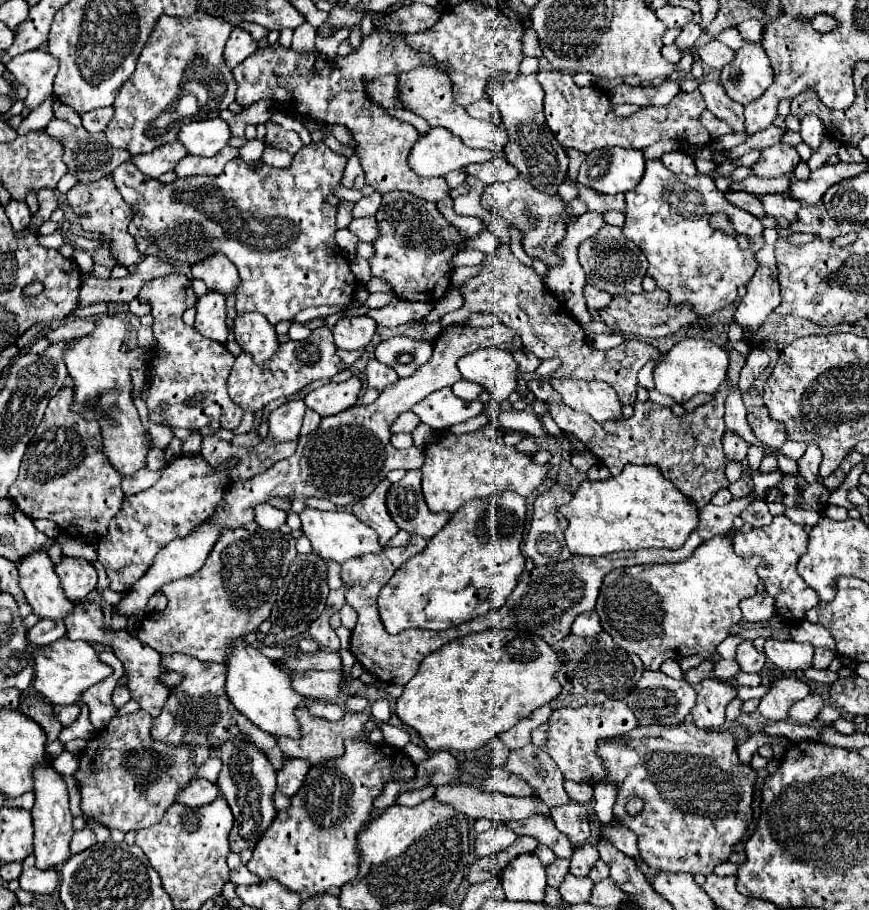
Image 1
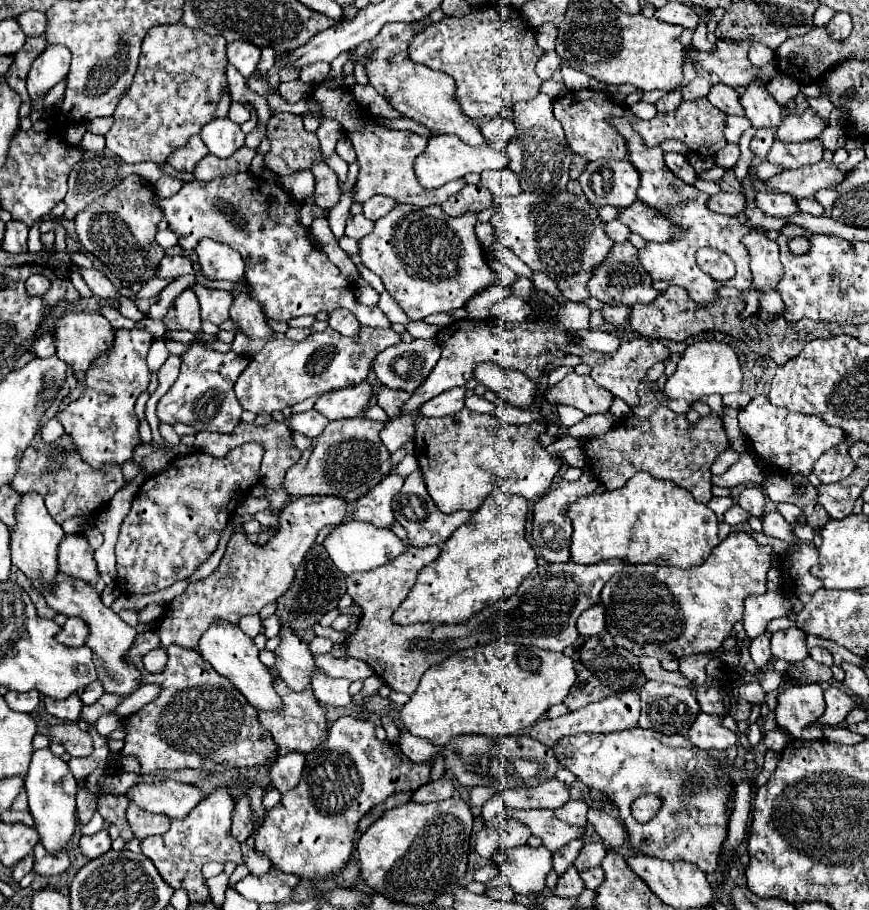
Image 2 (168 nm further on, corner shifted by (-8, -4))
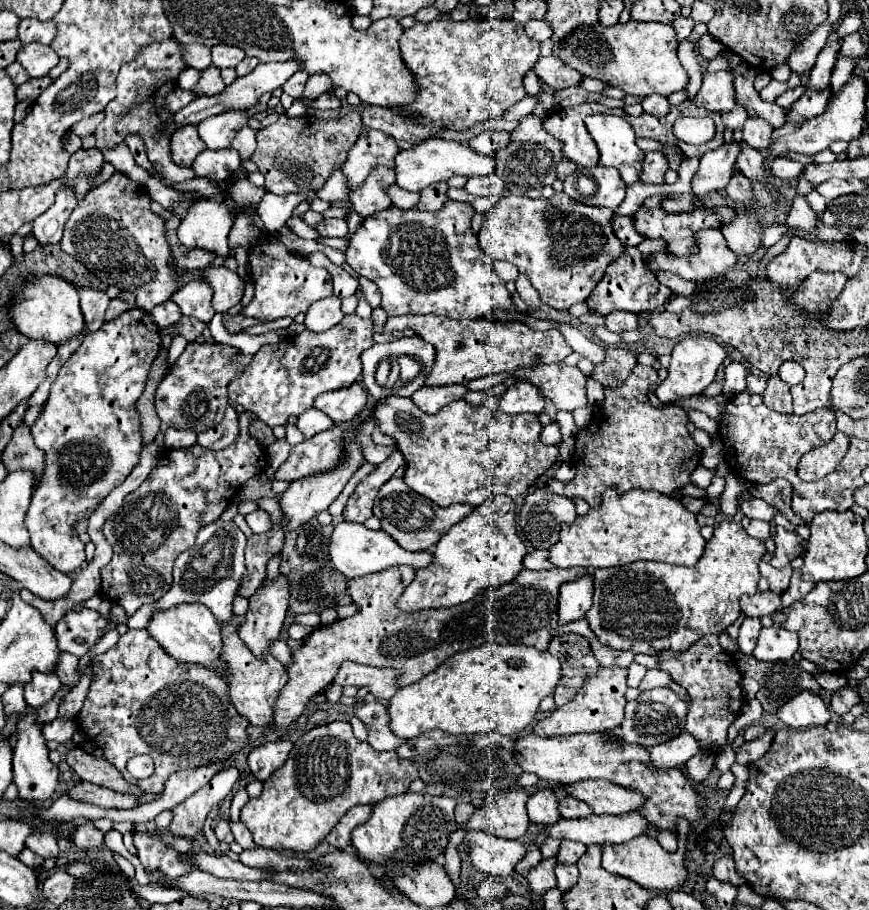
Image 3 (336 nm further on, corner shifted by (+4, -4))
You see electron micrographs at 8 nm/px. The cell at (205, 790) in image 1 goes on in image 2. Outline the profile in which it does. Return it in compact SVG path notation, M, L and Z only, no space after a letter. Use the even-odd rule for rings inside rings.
M177 781L139 783L131 787L125 795L133 799L135 805L147 811L163 813L169 819L183 819L193 807L197 807L197 803L201 803L201 799L205 799L201 787Z

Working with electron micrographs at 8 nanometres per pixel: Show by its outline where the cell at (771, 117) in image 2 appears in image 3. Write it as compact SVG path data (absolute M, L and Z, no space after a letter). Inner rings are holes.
M749 117L743 125L743 141L757 151L769 149L771 133L773 133L773 129L761 117Z

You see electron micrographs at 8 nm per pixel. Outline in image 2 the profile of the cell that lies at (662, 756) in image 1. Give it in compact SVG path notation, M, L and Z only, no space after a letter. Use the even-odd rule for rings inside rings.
M631 729L631 731L619 731L609 735L575 735L571 739L561 739L559 747L555 749L557 761L571 769L579 781L583 781L593 791L605 791L609 795L609 801L617 807L619 819L625 823L625 829L629 833L629 843L639 849L643 855L665 859L665 861L689 861L697 865L703 873L715 873L719 863L719 849L727 835L731 805L735 797L735 787L731 777L725 773L725 769L719 765L715 757L707 751L697 751L697 747L691 747L691 743L681 735L663 735L651 729ZM643 793L655 793L663 799L663 805L649 823L637 823L631 817L631 803Z

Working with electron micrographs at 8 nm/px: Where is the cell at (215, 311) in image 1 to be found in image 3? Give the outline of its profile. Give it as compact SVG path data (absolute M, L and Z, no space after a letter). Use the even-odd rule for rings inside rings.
M191 281L191 283L183 285L181 291L177 291L171 299L179 305L183 315L197 317L199 321L209 323L211 317L215 315L213 307L211 307L211 295L213 295L213 289L207 283Z

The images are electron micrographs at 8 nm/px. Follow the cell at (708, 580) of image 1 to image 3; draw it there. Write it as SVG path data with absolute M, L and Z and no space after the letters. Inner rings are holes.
M725 519L715 527L713 537L707 541L703 559L697 561L697 565L693 567L635 561L613 569L593 569L595 597L593 607L587 611L585 619L589 621L589 627L597 635L597 639L613 649L627 649L631 653L647 653L647 655L655 655L663 649L685 651L703 635L723 633L739 617L741 595L757 593L757 581L761 577L759 561L763 555L765 555L763 541L749 537L741 523Z

